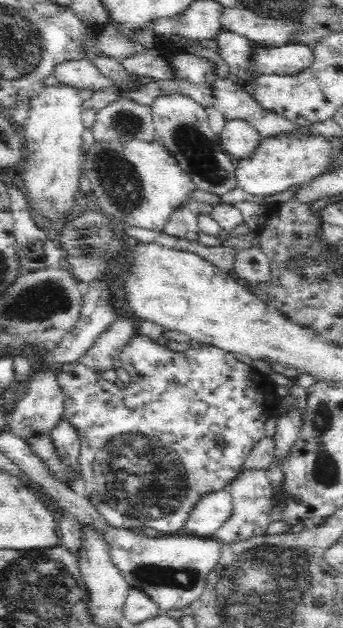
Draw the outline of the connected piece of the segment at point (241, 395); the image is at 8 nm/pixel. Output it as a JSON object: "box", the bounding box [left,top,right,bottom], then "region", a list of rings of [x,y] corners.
{"box":[57,336,281,535],"region":[[[134,336],[127,347],[120,353],[119,359],[123,364],[122,374],[129,377],[128,387],[120,389],[115,383],[100,380],[90,369],[79,362],[62,365],[57,370],[57,381],[65,397],[65,411],[63,417],[73,427],[78,440],[80,478],[84,479],[85,490],[90,501],[97,507],[98,512],[108,520],[111,526],[132,530],[134,527],[151,527],[158,530],[161,535],[172,535],[185,524],[188,514],[194,504],[206,494],[213,491],[227,489],[235,473],[242,467],[246,456],[252,452],[258,443],[266,437],[264,425],[268,419],[280,415],[276,410],[280,402],[281,390],[273,385],[268,376],[256,373],[256,369],[240,363],[232,353],[222,351],[216,347],[193,342],[194,347],[185,352],[170,351],[168,347],[161,346],[146,336]]]}

